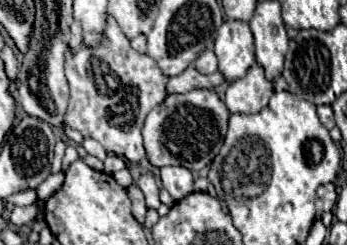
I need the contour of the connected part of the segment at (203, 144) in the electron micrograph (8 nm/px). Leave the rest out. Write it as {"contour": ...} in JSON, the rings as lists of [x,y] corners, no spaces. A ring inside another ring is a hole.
{"contour":[[[191,90],[187,94],[171,94],[145,120],[143,138],[147,160],[161,166],[185,166],[193,172],[209,166],[223,146],[227,134],[229,112],[213,90]]]}

